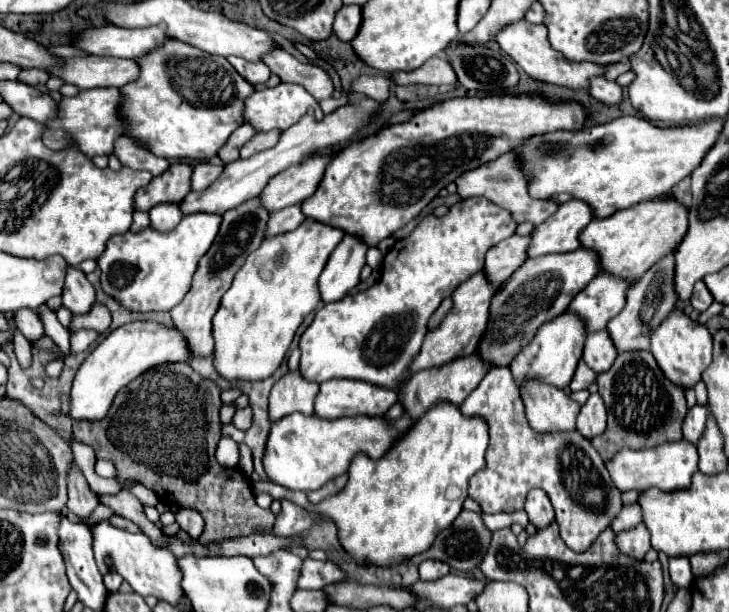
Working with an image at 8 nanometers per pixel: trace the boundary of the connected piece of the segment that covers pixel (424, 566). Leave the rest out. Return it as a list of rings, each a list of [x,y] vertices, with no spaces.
[[[422,561],[418,565],[418,571],[420,571],[420,579],[422,581],[436,581],[444,575],[450,573],[450,567],[442,561]]]

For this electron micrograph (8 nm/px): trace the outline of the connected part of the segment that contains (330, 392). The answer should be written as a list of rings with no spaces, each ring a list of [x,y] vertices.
[[[330,379],[320,385],[316,415],[336,419],[344,415],[384,415],[398,401],[398,393],[354,379]]]

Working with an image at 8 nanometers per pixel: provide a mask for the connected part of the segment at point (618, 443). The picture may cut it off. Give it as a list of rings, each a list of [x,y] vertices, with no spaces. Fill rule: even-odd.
[[[630,351],[618,355],[612,369],[598,375],[596,383],[600,387],[598,393],[606,403],[608,427],[602,435],[592,439],[592,445],[604,461],[624,447],[650,449],[682,439],[680,427],[688,411],[684,389],[664,377],[648,351]]]

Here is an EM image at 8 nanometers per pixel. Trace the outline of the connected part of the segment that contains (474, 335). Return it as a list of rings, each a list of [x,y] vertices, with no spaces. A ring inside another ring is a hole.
[[[478,271],[466,283],[462,283],[452,295],[452,299],[454,299],[452,311],[444,317],[444,321],[440,323],[440,327],[436,331],[428,331],[424,345],[412,363],[412,373],[420,371],[420,369],[428,369],[428,367],[440,367],[440,365],[454,361],[458,357],[474,355],[476,343],[480,343],[480,339],[486,331],[488,305],[492,301],[492,295],[496,295],[496,291],[498,291],[498,287],[488,281],[484,271]]]

